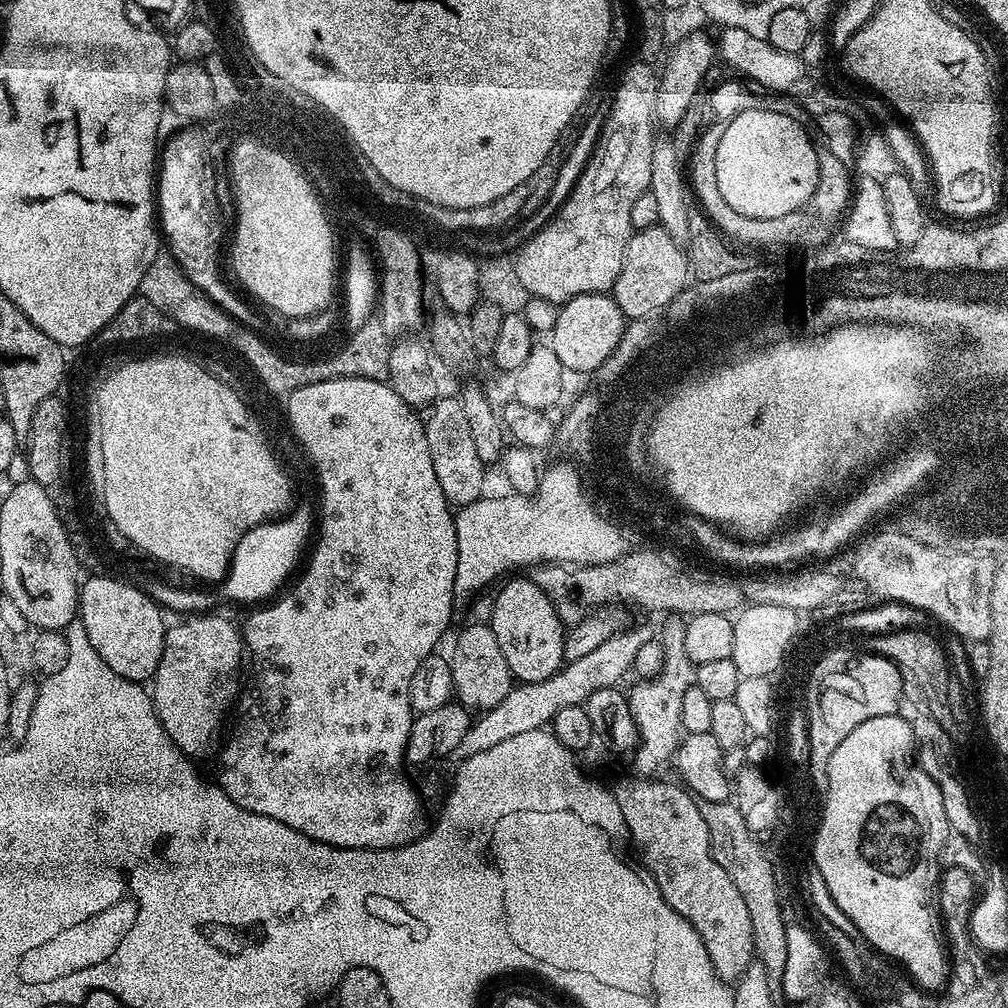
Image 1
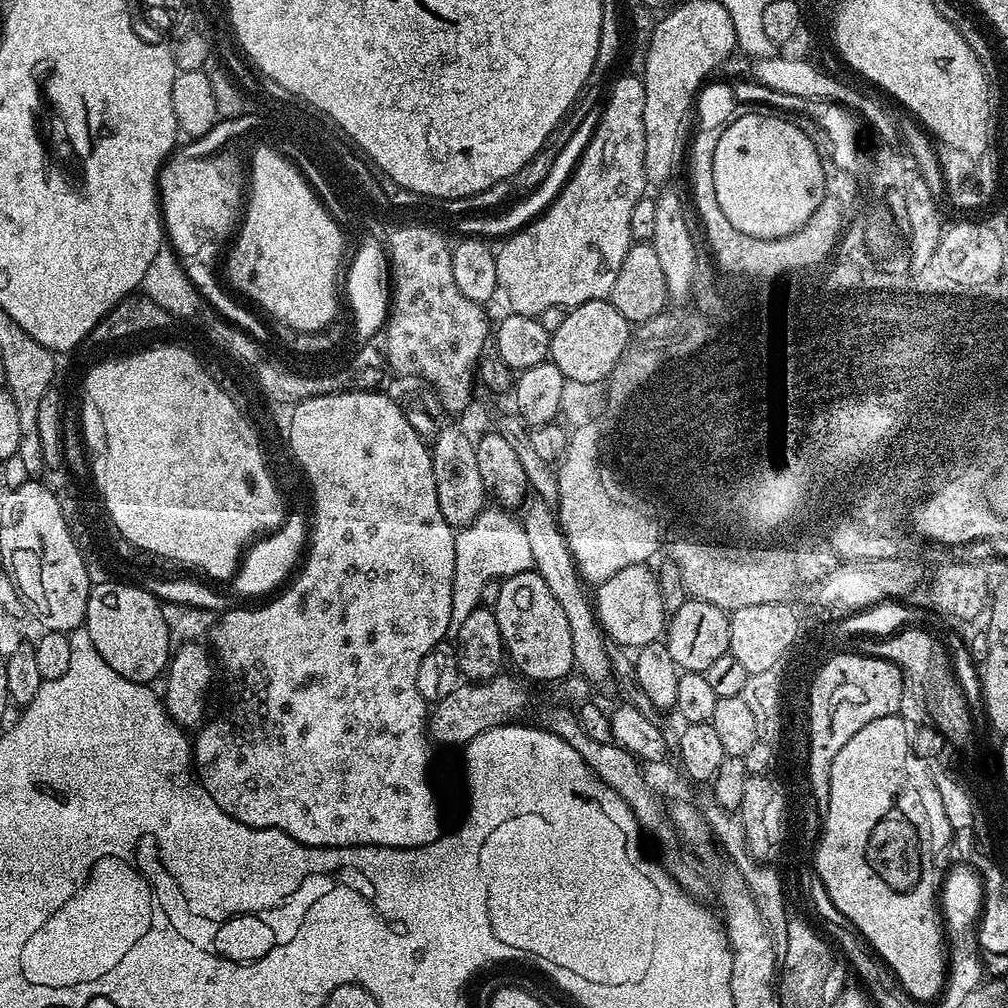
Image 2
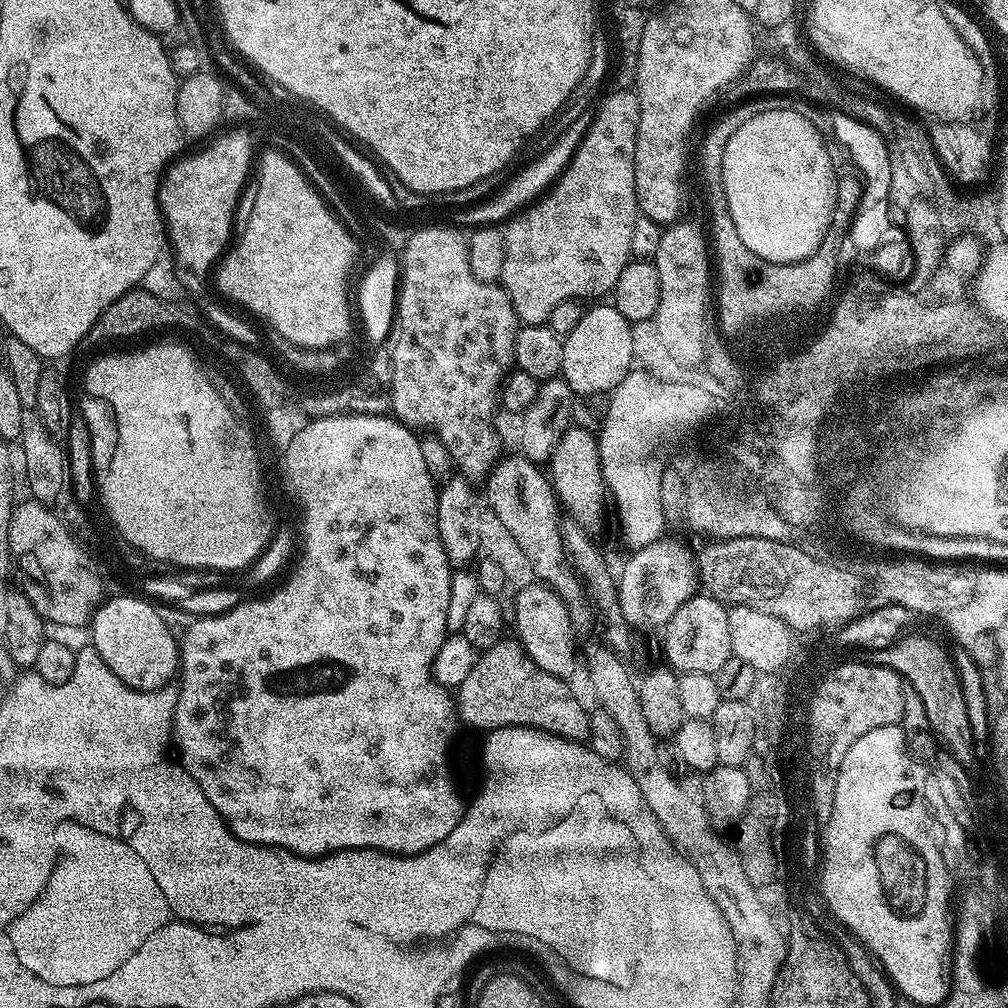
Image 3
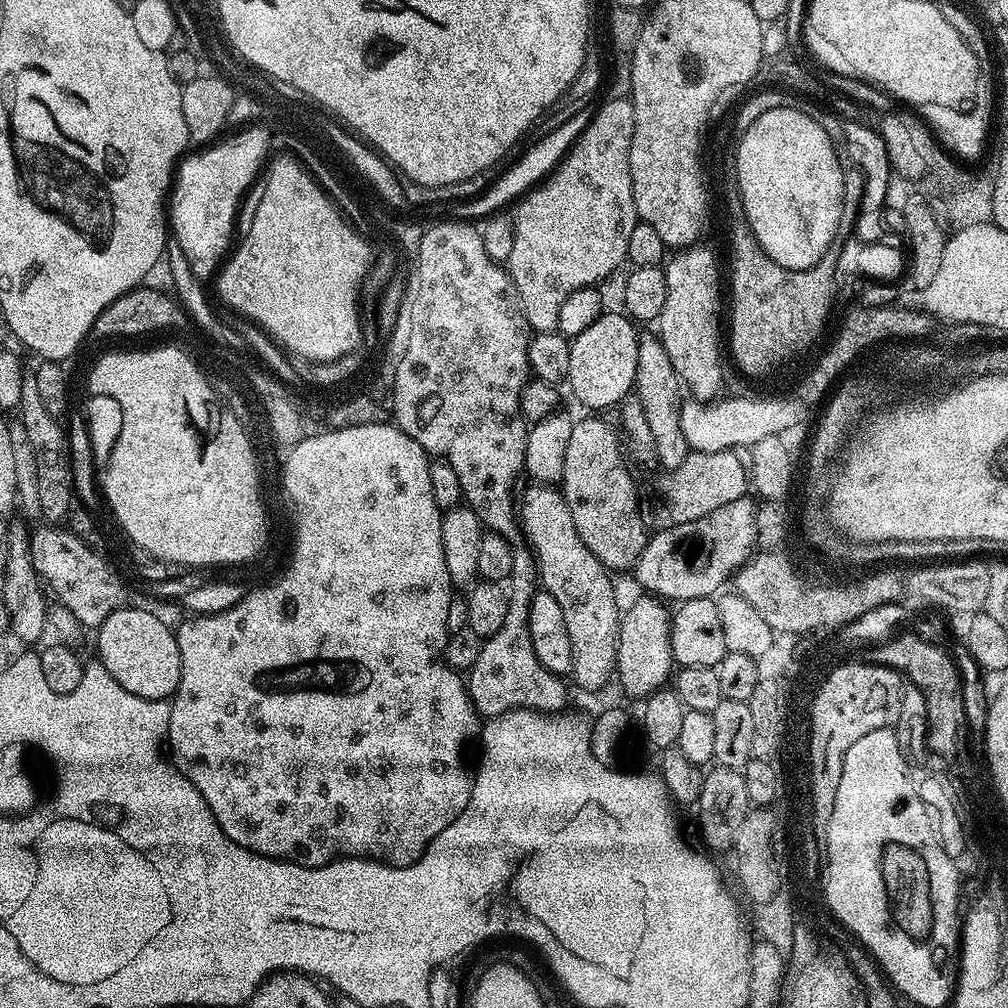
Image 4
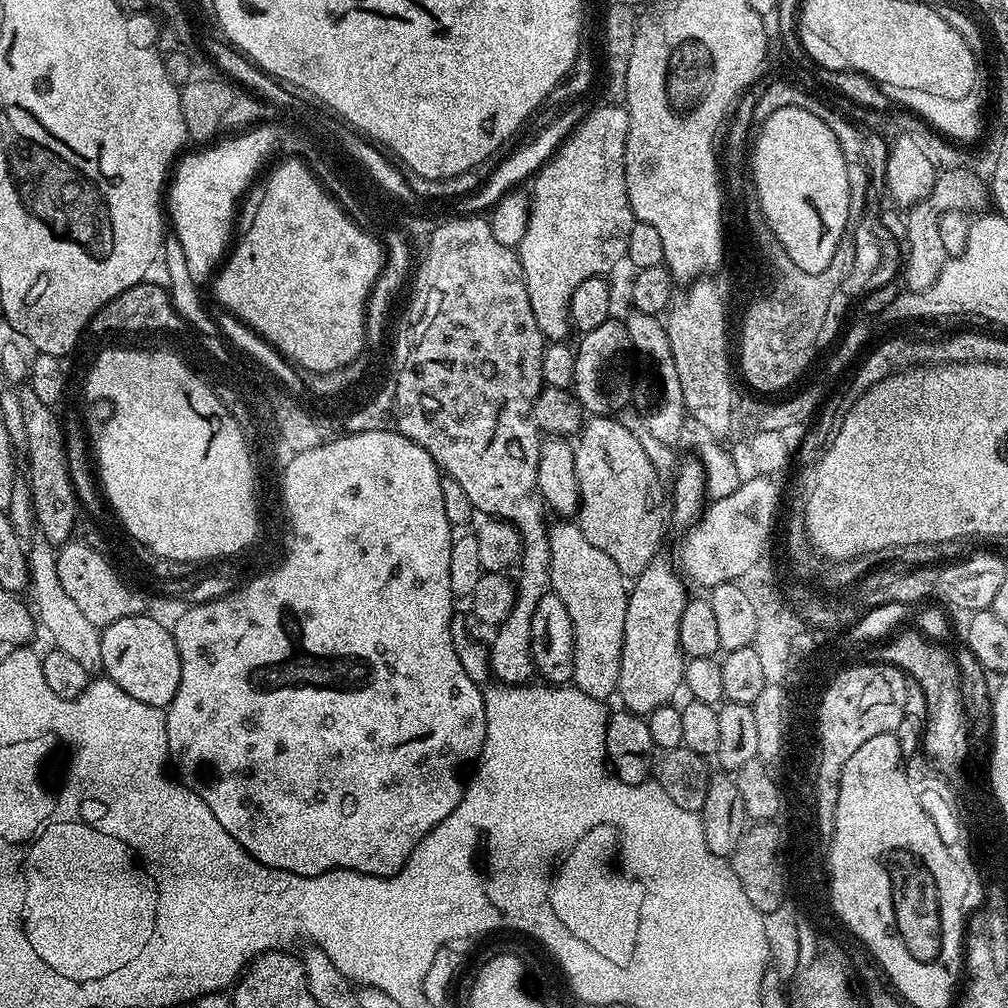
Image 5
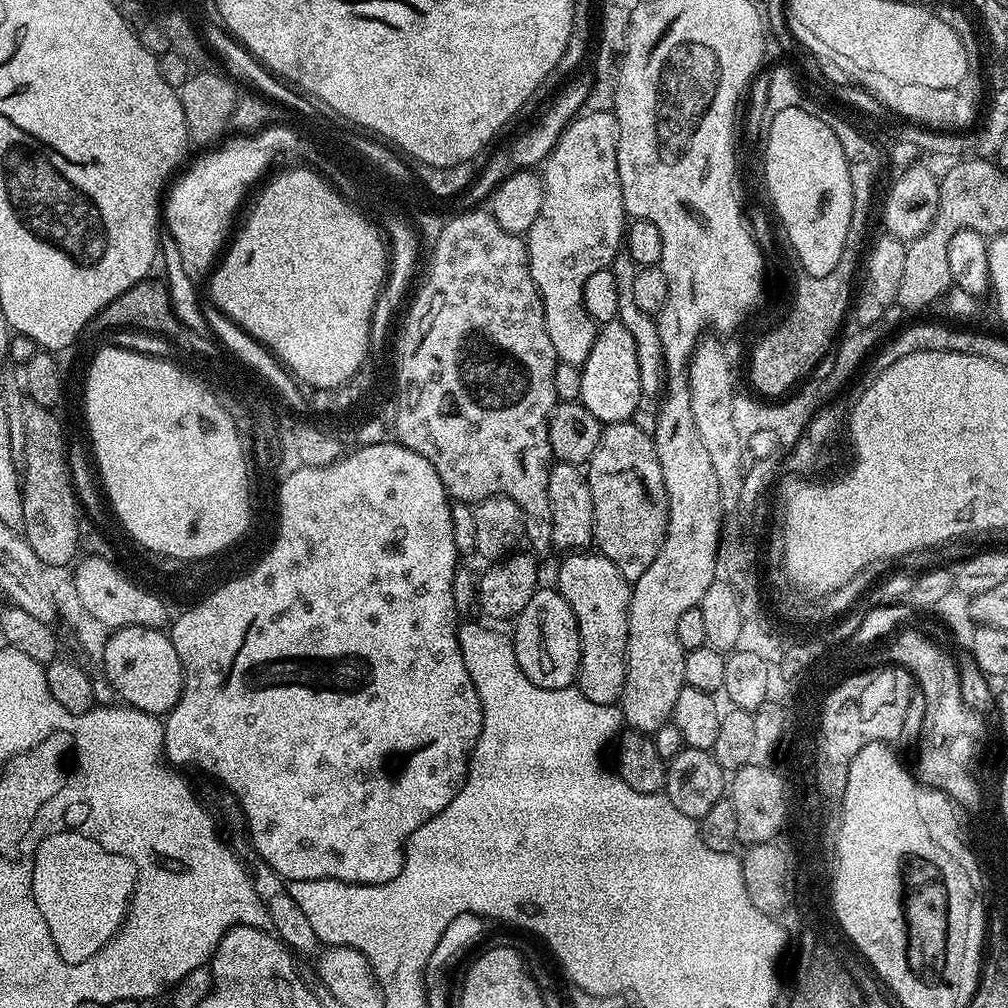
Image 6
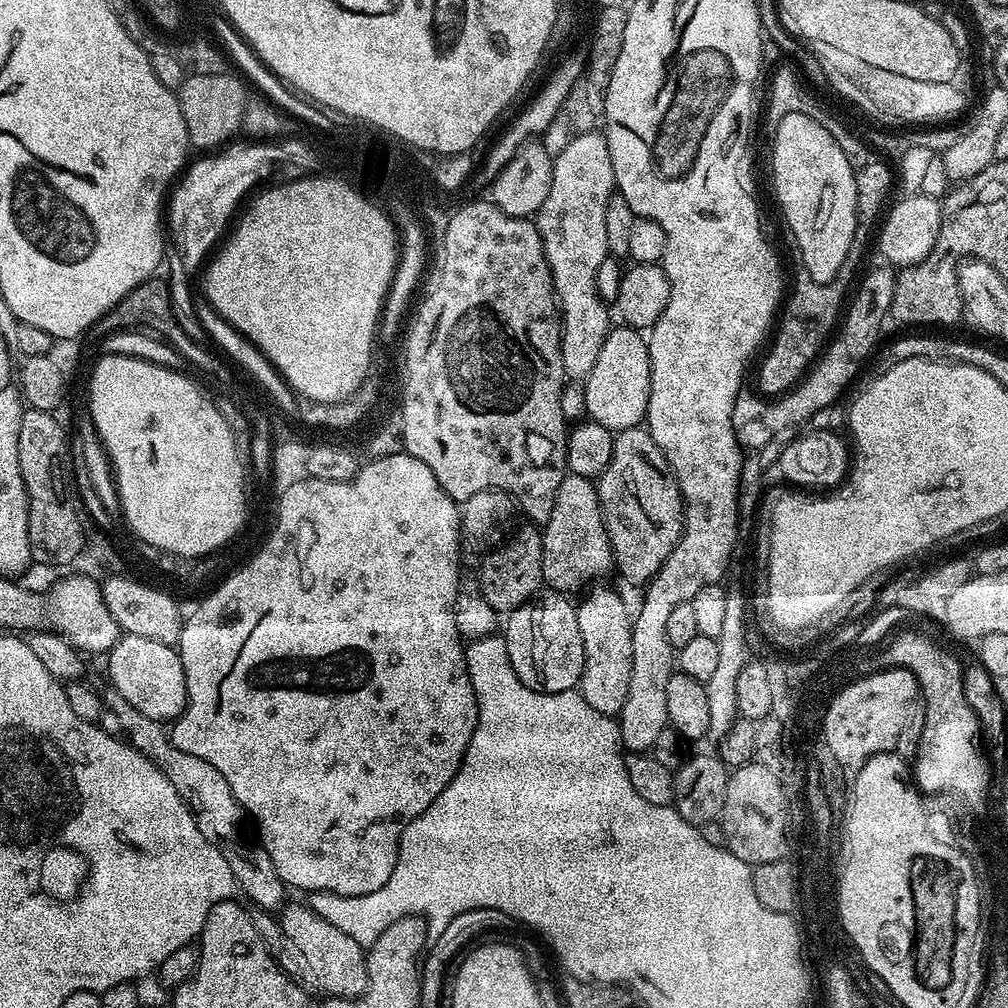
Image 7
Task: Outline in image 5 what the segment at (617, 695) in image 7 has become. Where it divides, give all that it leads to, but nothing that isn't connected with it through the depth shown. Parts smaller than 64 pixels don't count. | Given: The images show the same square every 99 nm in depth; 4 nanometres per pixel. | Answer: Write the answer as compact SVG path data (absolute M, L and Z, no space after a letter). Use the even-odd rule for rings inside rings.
M564 518L553 523L548 529L550 538L550 582L551 591L562 598L562 606L566 606L566 614L570 614L570 622L574 630L574 670L571 683L582 694L590 694L590 698L601 702L607 701L607 696L618 689L618 674L622 666L622 642L626 630L626 606L628 605L629 585L626 577L614 566L613 560L607 554L602 554L582 534L579 523Z

